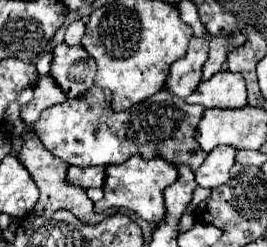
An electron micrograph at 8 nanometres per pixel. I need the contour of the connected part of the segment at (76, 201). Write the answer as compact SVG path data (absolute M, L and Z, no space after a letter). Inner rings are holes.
M24 130L24 132L22 132L22 138L24 138L24 144L22 144L22 148L20 148L20 152L18 152L16 156L20 158L20 162L24 164L24 168L30 172L32 180L36 182L36 186L38 186L38 190L40 190L40 198L38 198L38 202L36 202L36 214L48 216L48 214L54 214L56 210L62 210L62 208L64 208L64 210L70 210L78 220L82 220L82 222L86 222L86 224L98 224L98 222L102 222L106 216L110 216L110 214L116 212L116 208L112 208L112 210L106 210L106 212L102 212L102 214L96 214L96 212L92 210L92 200L86 196L86 190L74 188L74 186L70 186L70 184L66 182L68 164L66 164L64 160L56 158L52 152L48 152L48 150L42 146L42 142L38 140L38 136L36 136L34 132Z

